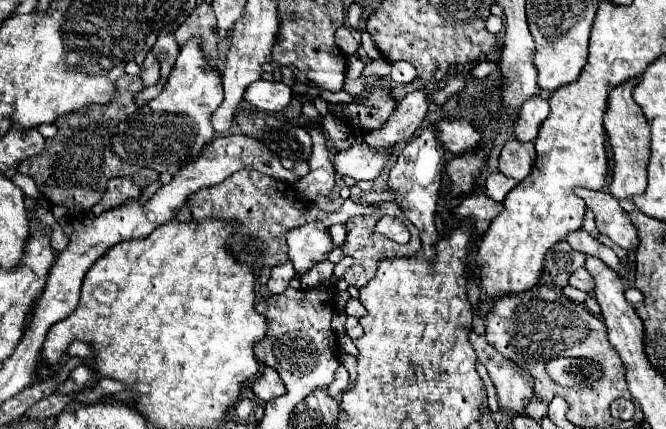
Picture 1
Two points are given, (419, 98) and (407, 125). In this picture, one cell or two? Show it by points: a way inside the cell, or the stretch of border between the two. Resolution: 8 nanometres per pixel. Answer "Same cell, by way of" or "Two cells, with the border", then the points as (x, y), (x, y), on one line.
Same cell, by way of (413, 112)

